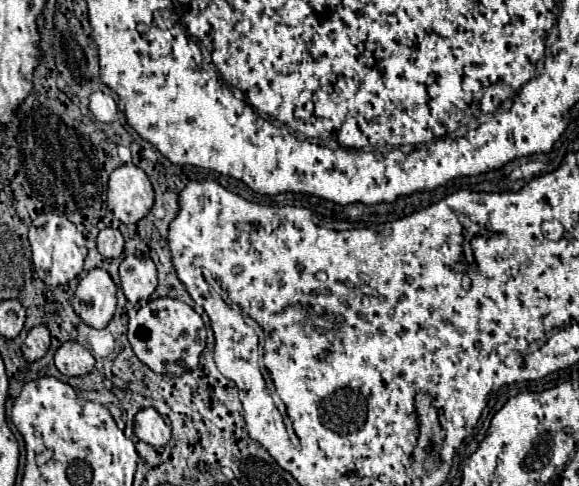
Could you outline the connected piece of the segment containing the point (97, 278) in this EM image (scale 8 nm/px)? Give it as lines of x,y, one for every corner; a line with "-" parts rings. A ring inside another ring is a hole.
102,268
86,272
74,292
76,314
92,328
106,328
116,310
116,286

